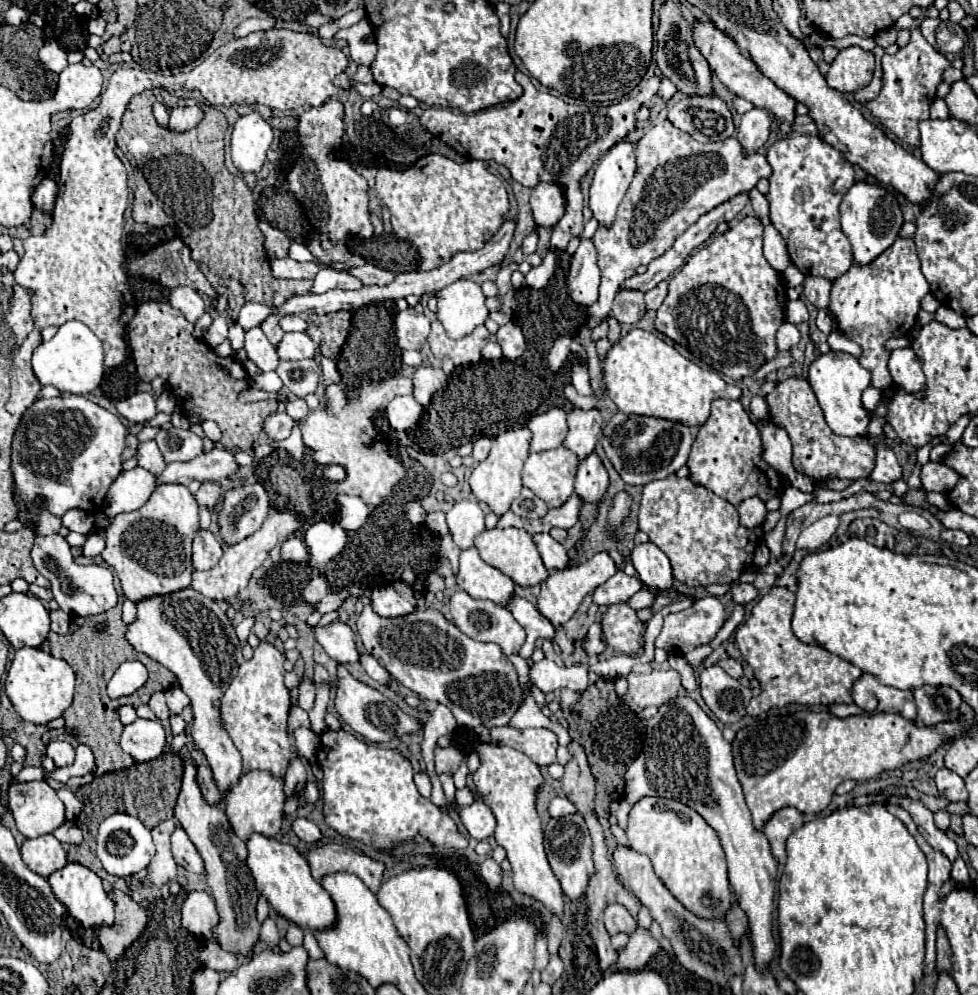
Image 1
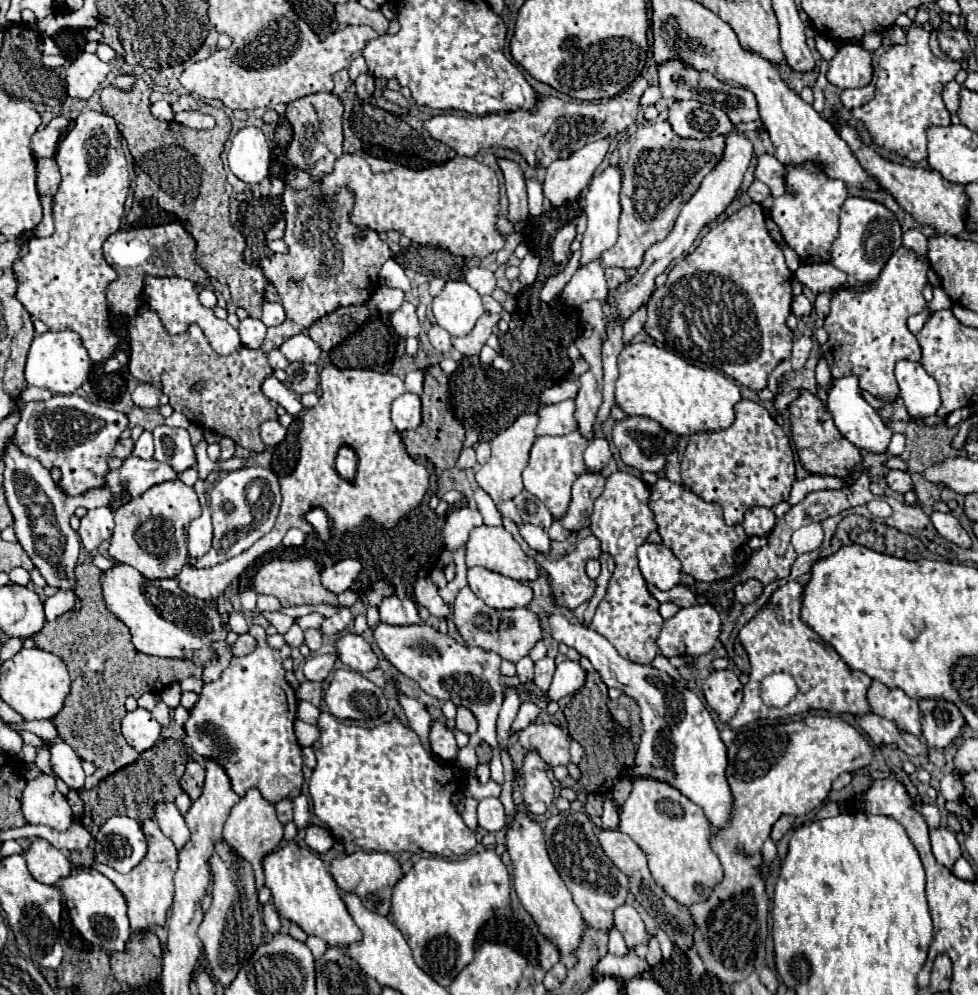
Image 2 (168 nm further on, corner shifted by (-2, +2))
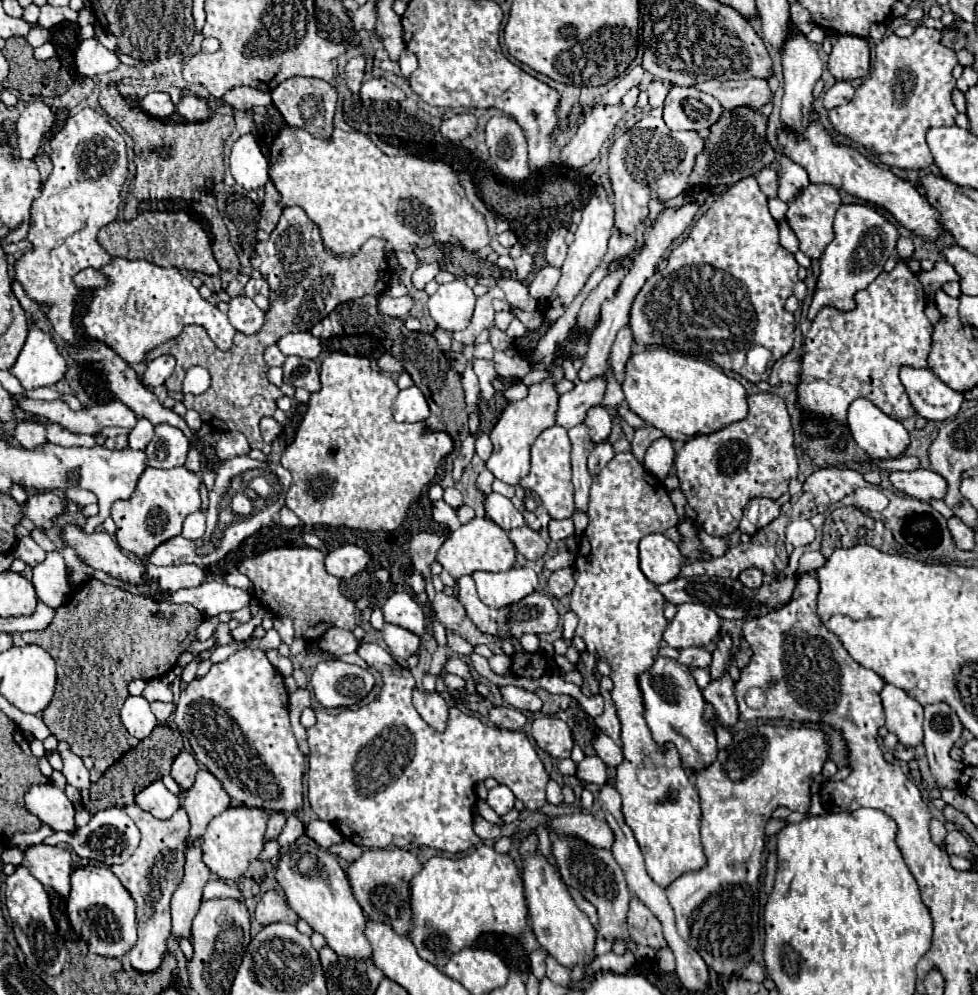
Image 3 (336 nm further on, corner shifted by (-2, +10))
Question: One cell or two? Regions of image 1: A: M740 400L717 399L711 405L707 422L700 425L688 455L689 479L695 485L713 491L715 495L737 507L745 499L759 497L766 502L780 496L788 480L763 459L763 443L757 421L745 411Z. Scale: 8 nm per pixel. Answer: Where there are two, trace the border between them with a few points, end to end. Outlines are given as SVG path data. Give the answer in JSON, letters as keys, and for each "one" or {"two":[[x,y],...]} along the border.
{"A":"one"}

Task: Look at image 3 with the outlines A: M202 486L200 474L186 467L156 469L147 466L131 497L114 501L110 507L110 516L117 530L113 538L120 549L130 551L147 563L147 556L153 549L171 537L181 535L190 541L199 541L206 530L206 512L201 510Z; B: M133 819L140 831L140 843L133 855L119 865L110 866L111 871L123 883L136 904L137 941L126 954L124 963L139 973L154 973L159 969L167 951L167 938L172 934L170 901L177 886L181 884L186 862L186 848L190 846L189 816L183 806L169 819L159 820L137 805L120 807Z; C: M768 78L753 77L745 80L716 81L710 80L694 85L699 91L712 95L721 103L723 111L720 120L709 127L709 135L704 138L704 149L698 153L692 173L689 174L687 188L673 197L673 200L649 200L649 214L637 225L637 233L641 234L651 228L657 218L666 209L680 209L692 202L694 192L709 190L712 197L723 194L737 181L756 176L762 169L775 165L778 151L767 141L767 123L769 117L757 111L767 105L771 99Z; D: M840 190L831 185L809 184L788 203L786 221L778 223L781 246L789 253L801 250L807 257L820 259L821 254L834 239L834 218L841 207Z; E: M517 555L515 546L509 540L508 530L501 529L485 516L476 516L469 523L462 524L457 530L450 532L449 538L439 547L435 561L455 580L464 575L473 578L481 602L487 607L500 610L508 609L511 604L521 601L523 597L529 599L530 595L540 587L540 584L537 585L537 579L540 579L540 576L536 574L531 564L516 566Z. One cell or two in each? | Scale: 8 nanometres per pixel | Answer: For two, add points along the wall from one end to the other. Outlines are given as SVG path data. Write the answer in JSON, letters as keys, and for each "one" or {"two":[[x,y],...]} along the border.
{"A":{"two":[[200,510],[191,512],[182,521],[181,534]]},"B":"one","C":{"two":[[723,109],[732,109],[745,105],[756,110]]},"D":{"two":[[786,221],[797,238],[799,249]]},"E":{"two":[[515,566],[513,565],[510,568],[498,571],[475,570],[469,575]]}}

